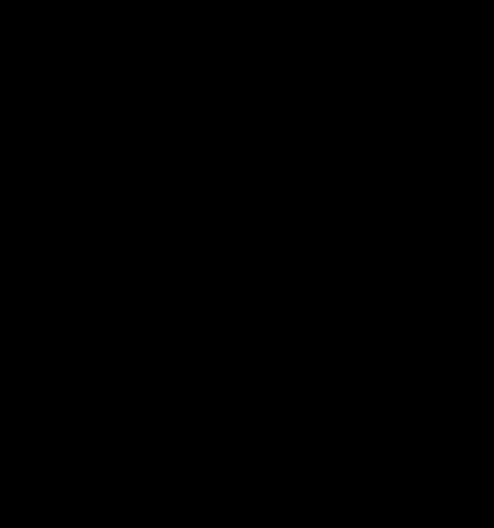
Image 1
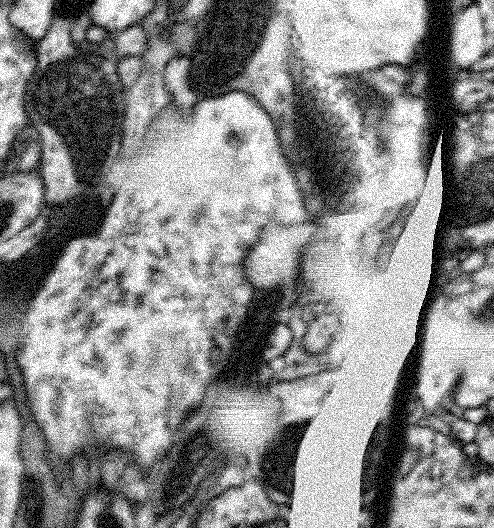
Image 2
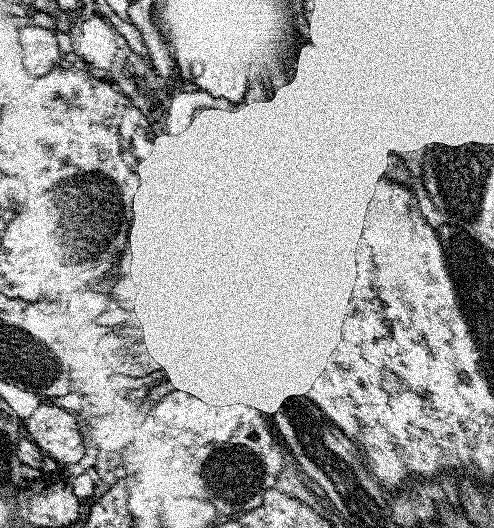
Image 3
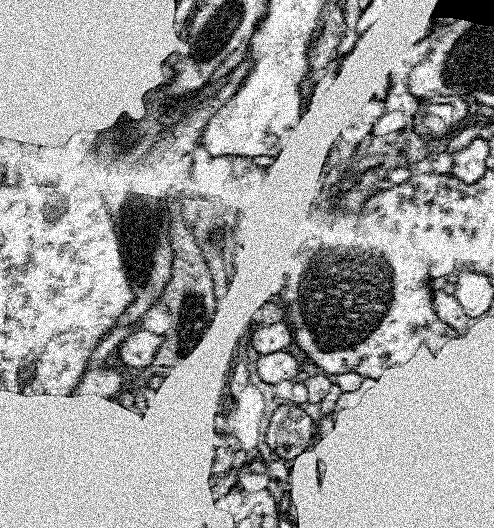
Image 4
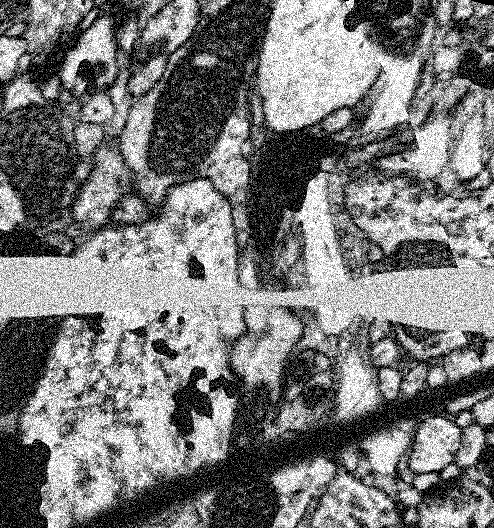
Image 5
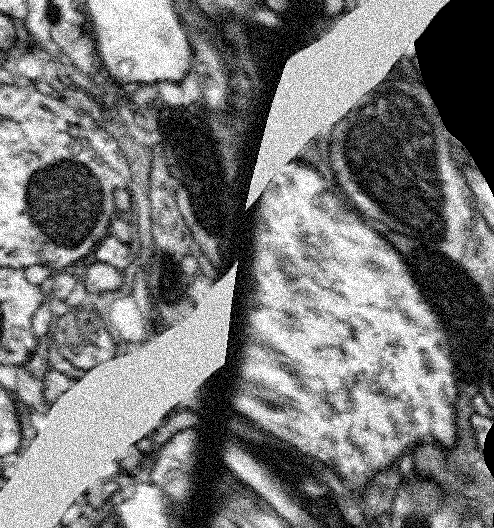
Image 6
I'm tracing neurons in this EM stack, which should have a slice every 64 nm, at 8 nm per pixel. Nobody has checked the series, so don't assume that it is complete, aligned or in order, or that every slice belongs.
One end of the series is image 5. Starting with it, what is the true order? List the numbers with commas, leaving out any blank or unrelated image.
5, 2, 3, 6, 4

